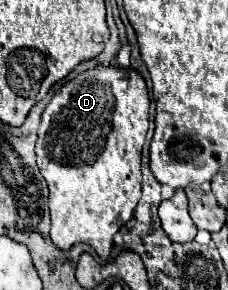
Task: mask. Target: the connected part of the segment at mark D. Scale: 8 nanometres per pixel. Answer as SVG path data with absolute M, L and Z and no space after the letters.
M95 66L87 72L81 72L77 78L69 80L59 92L55 92L55 96L51 98L51 102L47 104L43 116L41 116L41 126L39 126L39 138L37 138L37 166L41 170L41 176L45 178L47 186L49 186L49 210L51 210L51 240L63 248L69 250L73 244L83 242L95 248L95 252L101 258L107 258L113 246L113 236L119 232L119 228L131 220L133 210L139 202L141 196L141 150L145 144L145 134L149 128L149 90L147 84L143 80L143 76L133 70L133 68L117 68L117 66Z

